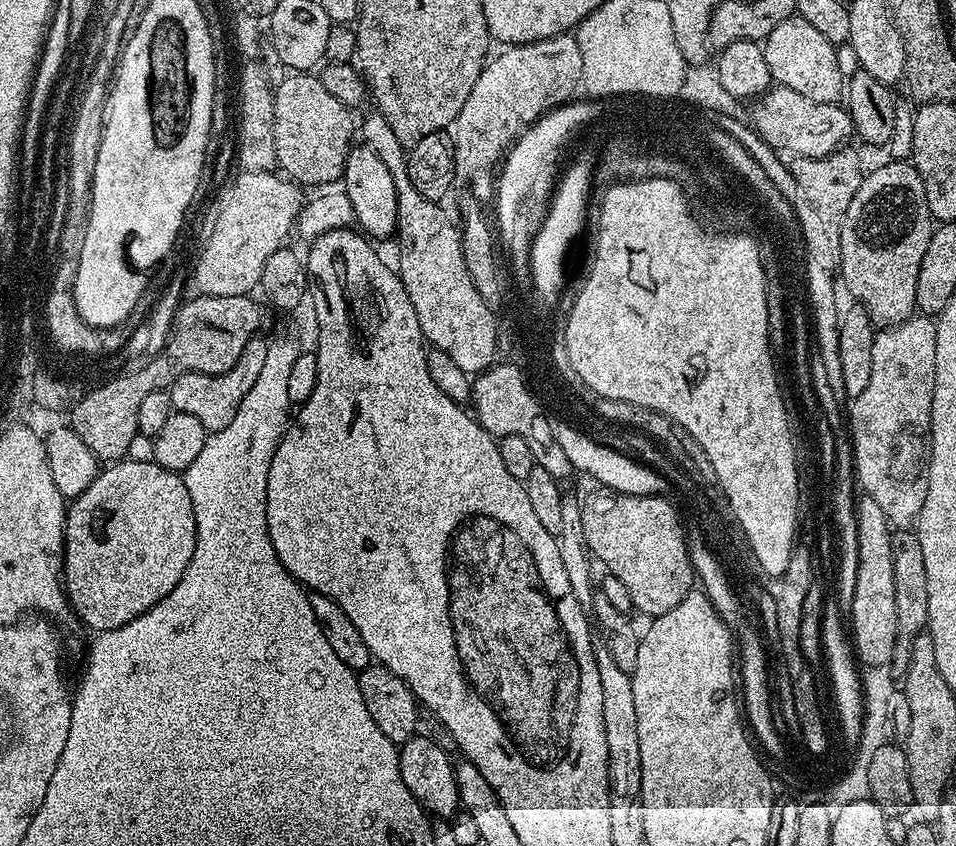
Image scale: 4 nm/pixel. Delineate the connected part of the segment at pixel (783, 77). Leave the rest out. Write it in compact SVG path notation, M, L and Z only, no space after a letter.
M786 18L777 23L770 37L771 44L773 52L770 52L768 75L779 87L796 86L794 94L800 95L810 105L827 105L828 98L834 98L834 94L842 94L838 90L840 66L834 66L836 54L830 54L833 45L822 34L818 34L812 24L805 24L799 18Z

